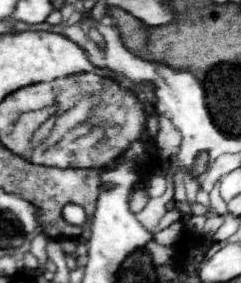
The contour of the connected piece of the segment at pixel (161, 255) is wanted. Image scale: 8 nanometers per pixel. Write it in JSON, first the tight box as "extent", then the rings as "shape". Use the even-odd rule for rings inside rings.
{"extent":[145,240,173,266],"shape":[[[151,240],[145,248],[149,250],[149,254],[151,254],[151,258],[153,258],[155,266],[161,266],[161,264],[171,264],[171,262],[173,262],[173,250],[171,250],[171,248],[161,246],[161,244],[153,242],[153,240]]]}

